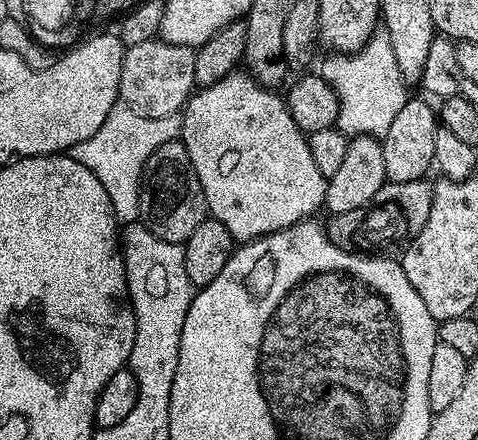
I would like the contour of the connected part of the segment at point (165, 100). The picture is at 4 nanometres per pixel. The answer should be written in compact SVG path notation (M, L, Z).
M161 36L144 40L144 44L125 47L120 68L121 101L149 118L179 113L196 89L195 47L165 42Z

